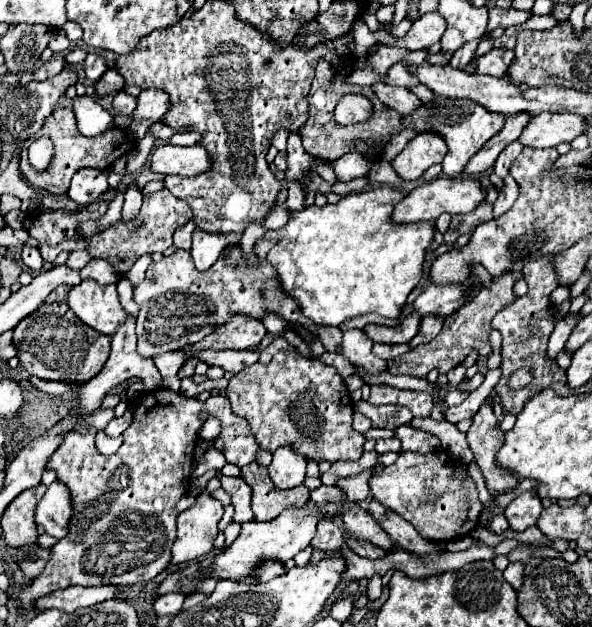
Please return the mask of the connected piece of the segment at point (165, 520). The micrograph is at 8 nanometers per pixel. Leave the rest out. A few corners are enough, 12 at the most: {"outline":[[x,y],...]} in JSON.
{"outline":[[228,397],[128,405],[116,453],[66,431],[46,469],[72,519],[18,595],[132,585],[168,567],[206,411],[244,467],[258,445]]}

